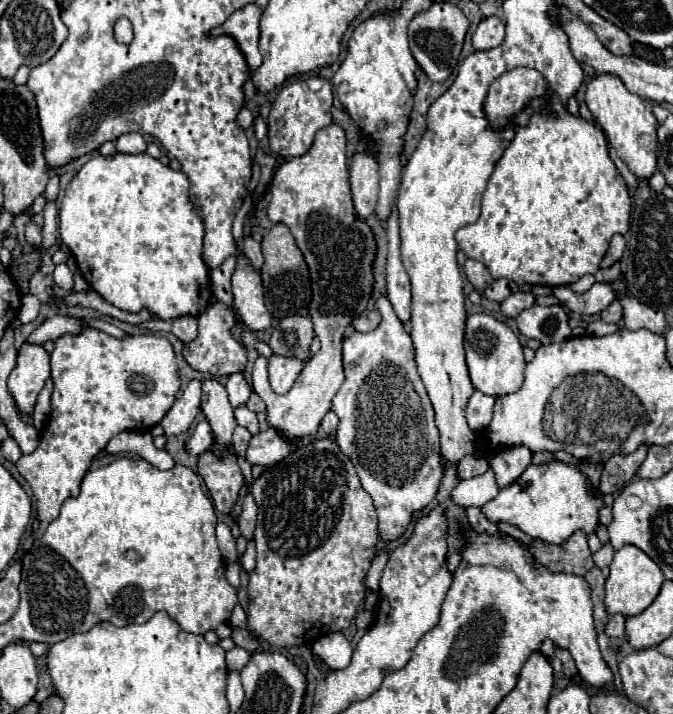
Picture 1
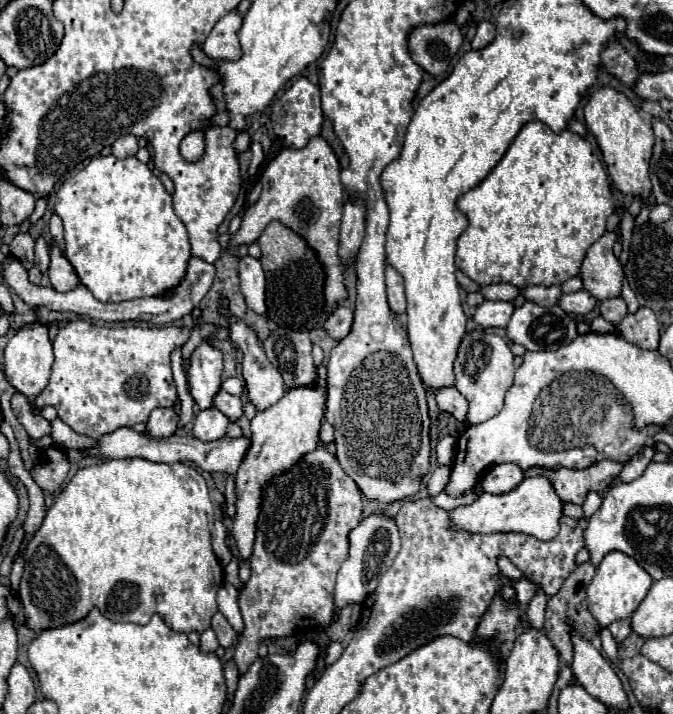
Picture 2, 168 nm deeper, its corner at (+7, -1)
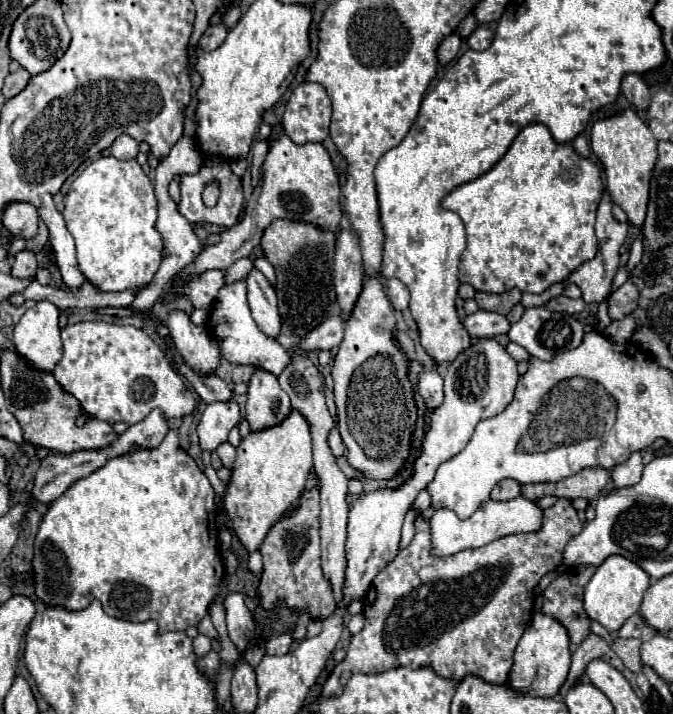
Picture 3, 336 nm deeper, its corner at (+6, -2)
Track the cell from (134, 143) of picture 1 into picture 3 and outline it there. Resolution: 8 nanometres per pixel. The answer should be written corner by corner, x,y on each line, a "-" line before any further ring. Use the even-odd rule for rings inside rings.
119,135
111,145
111,155
117,159
133,159
139,153
139,143
129,135

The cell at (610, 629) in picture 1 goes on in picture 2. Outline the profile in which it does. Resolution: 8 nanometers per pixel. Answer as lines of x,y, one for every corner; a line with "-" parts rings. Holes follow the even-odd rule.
624,618
624,620
616,620
616,622
612,622
612,624
608,626
608,630
612,632
612,636
614,636
616,642
622,642
622,640
632,632
632,628
630,628
630,620
628,620
628,618

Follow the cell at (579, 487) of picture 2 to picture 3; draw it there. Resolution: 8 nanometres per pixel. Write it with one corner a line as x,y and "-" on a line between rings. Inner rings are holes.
583,469
577,475
571,475
567,479
561,479
557,483
535,483
535,485
523,485
521,495
525,499
537,501
545,495
553,497
565,497
565,499
593,499
599,495
599,491
607,485
611,473
607,469

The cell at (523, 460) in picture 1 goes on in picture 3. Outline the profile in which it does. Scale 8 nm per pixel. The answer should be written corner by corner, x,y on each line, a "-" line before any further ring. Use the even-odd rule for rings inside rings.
513,479
499,481
491,493
491,499
493,501
511,501
519,495
519,489
521,489
521,485
517,485
517,481
513,481

